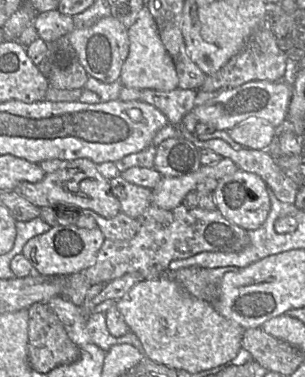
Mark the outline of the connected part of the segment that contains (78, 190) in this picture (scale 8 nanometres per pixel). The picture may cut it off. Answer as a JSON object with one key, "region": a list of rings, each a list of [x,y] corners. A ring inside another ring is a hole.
{"region":[[[89,159],[64,162],[59,170],[46,174],[38,183],[21,182],[17,192],[39,209],[53,205],[73,205],[105,219],[114,218],[121,212],[120,201],[113,195],[109,180],[100,174],[97,165]]]}

